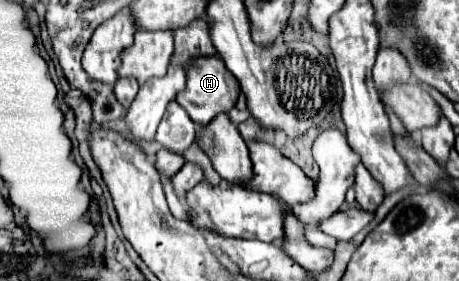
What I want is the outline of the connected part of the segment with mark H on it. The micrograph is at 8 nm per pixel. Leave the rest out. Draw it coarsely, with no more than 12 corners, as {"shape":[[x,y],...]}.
{"shape":[[198,57],[176,101],[194,123],[236,105],[240,83],[218,57]]}

